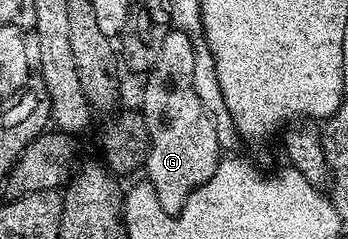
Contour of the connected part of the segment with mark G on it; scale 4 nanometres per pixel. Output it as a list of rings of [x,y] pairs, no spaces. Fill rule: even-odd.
[[[175,28],[169,29],[166,40],[162,40],[162,52],[158,52],[158,60],[154,68],[148,71],[144,82],[144,106],[142,113],[148,129],[148,156],[144,159],[143,169],[148,170],[146,181],[154,188],[158,196],[158,204],[167,214],[177,215],[186,204],[186,200],[218,168],[222,151],[218,144],[218,132],[212,123],[212,117],[206,112],[202,100],[198,100],[198,92],[194,92],[194,48],[193,35],[184,34]]]

